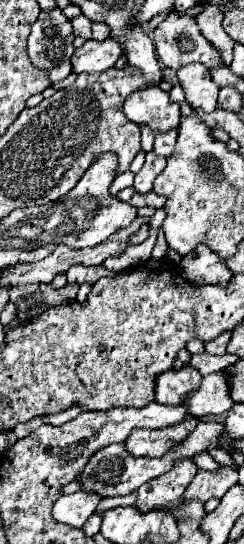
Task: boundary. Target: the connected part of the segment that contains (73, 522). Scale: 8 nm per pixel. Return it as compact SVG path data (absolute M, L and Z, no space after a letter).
M83 490L69 496L61 496L53 504L53 520L73 528L81 528L83 522L95 512L99 502L101 496L93 496L91 492L83 492Z

